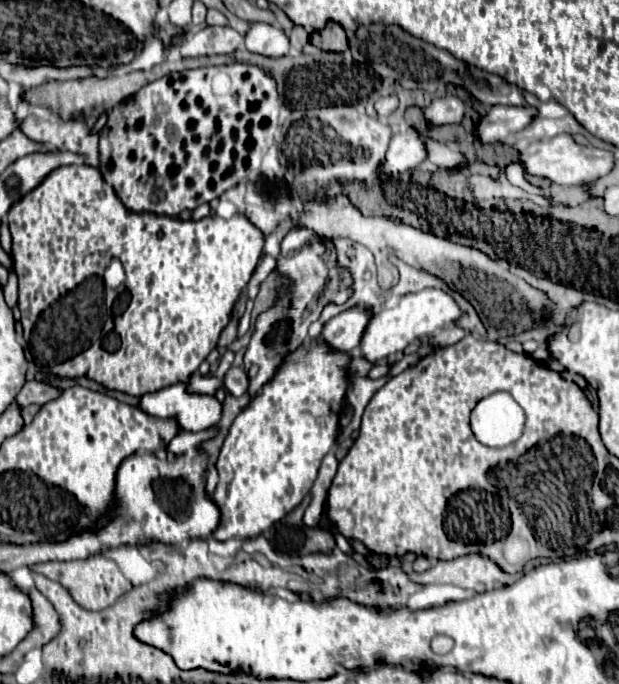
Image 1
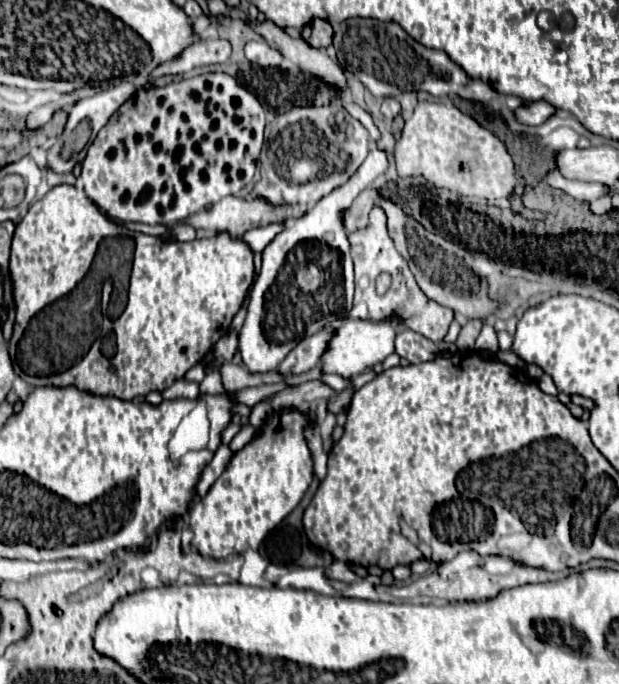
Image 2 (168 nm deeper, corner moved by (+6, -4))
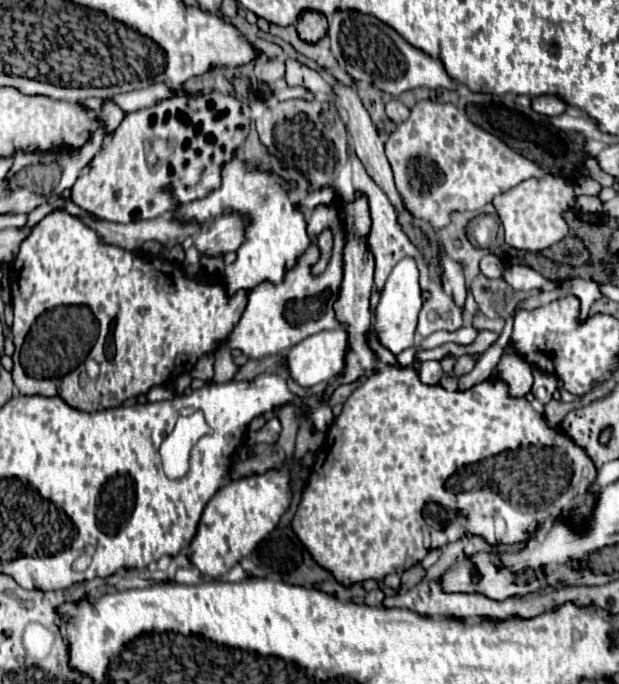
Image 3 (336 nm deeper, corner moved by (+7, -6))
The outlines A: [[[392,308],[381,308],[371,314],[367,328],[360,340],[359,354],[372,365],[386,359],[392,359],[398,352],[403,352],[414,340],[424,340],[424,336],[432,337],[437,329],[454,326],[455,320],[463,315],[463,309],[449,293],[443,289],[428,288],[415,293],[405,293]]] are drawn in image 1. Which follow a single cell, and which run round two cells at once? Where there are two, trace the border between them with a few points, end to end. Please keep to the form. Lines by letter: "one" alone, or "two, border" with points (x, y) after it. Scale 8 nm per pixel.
A: one

